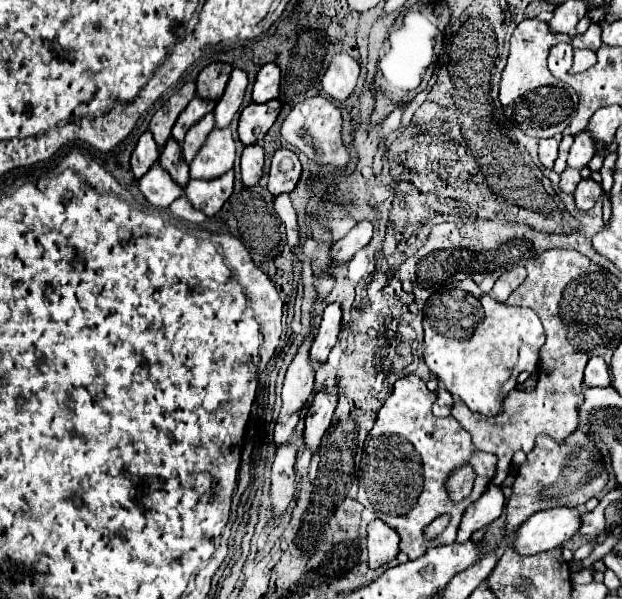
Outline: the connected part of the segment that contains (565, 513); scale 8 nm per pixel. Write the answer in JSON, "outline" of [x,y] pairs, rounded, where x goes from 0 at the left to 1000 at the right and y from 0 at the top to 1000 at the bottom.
{"outline":[[[915,846],[863,853],[844,873],[838,873],[822,900],[822,910],[834,927],[860,927],[902,913],[921,896],[921,890],[928,890],[931,863],[934,856]]]}

